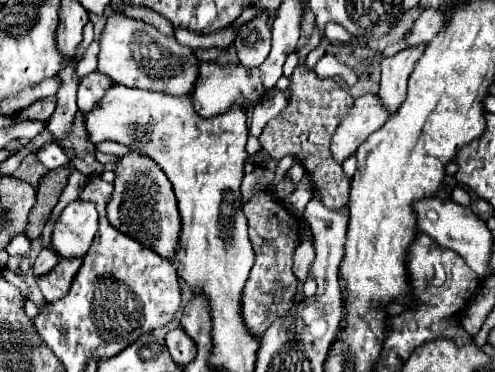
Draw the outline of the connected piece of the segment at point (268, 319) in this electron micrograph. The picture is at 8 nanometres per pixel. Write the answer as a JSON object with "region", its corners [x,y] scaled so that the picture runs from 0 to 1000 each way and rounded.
{"region":[[[519,495],[503,543],[491,554],[503,597],[503,640],[515,667],[519,699],[487,790],[487,849],[503,898],[527,909],[531,892],[600,817],[604,758],[592,731],[592,677],[604,661],[604,586],[592,581],[552,527],[543,495]]]}

